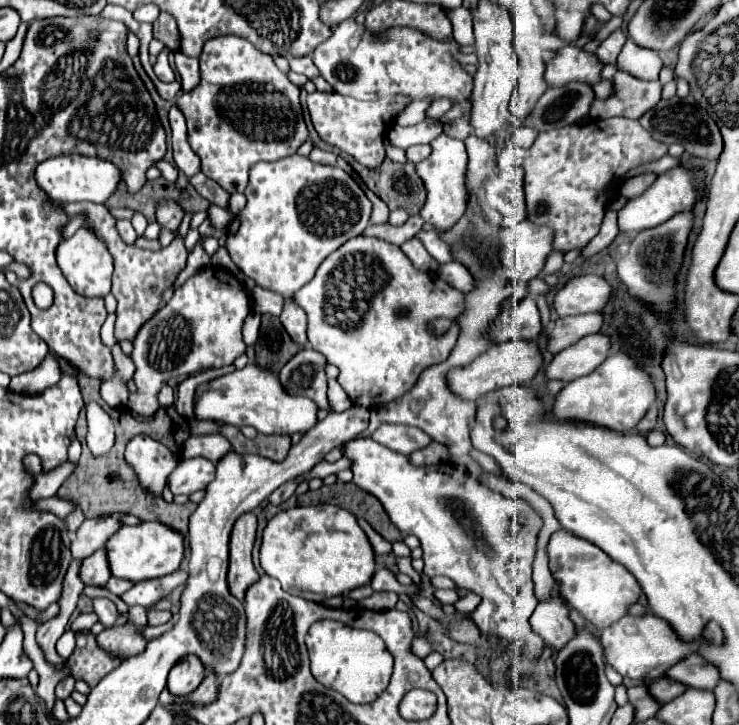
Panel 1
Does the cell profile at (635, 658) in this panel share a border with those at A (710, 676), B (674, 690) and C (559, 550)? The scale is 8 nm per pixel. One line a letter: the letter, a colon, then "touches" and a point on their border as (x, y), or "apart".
A: touches (677, 661)
B: touches (655, 679)
C: touches (614, 622)

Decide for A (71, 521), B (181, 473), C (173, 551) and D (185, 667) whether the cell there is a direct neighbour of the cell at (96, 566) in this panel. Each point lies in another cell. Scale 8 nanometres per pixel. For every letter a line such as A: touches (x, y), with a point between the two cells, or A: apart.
A: apart
B: apart
C: touches (107, 561)
D: apart

